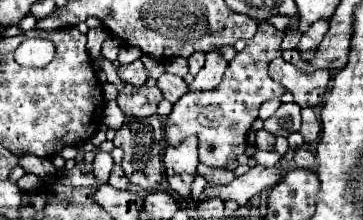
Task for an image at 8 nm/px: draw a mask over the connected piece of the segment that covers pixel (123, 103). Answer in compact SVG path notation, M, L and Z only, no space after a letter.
M104 59L102 67L104 67L104 73L108 75L108 83L112 83L118 89L116 101L124 113L130 113L130 115L138 113L132 117L148 117L142 113L152 113L152 115L156 113L156 107L162 101L162 93L158 91L158 87L132 87L122 83L116 75L114 65L108 59Z

